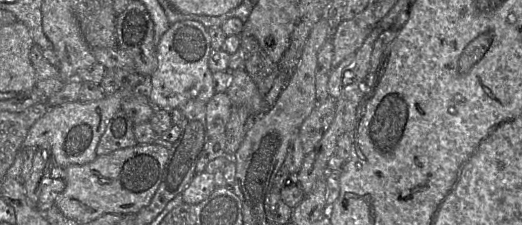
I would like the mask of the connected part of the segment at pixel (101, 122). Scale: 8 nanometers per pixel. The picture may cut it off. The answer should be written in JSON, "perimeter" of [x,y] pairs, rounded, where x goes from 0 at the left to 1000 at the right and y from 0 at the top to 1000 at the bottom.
{"perimeter":[[[274,369],[259,391],[234,391],[197,440],[176,453],[134,453],[94,480],[57,569],[42,658],[69,653],[98,680],[103,729],[113,751],[132,733],[159,733],[184,698],[184,658],[213,524],[232,489],[238,431],[272,409]]]}

